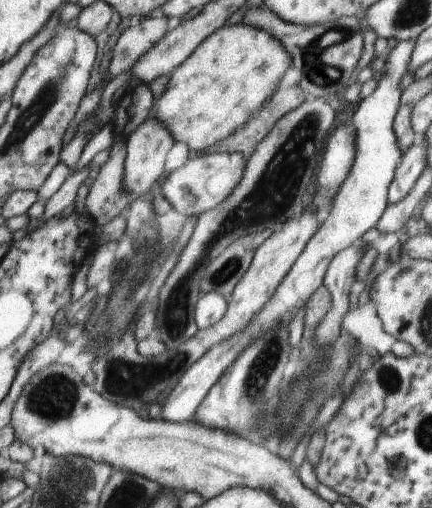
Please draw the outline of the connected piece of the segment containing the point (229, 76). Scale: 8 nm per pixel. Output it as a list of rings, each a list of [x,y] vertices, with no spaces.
[[[239,22],[227,24],[216,31],[205,43],[171,76],[167,91],[157,99],[154,115],[163,120],[174,133],[178,141],[186,142],[193,151],[205,152],[215,143],[226,140],[241,125],[245,125],[269,99],[275,97],[285,77],[285,71],[291,65],[291,54],[285,45],[281,45],[265,28]]]

